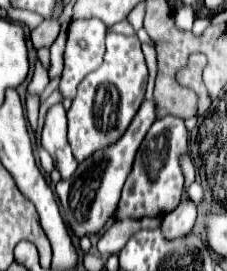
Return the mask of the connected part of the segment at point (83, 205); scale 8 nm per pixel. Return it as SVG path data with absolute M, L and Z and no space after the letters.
M153 100L143 102L139 112L135 114L135 118L131 120L129 128L125 130L125 134L117 142L109 144L105 150L97 150L93 156L79 162L79 168L75 170L75 174L69 180L57 182L55 192L59 196L61 216L63 216L65 224L69 226L69 230L77 238L97 234L105 226L105 222L111 218L111 214L119 202L123 182L127 180L127 174L131 170L135 150L139 148L139 142L143 140L143 134L147 134L151 122L155 122L155 108L153 106L155 106Z

